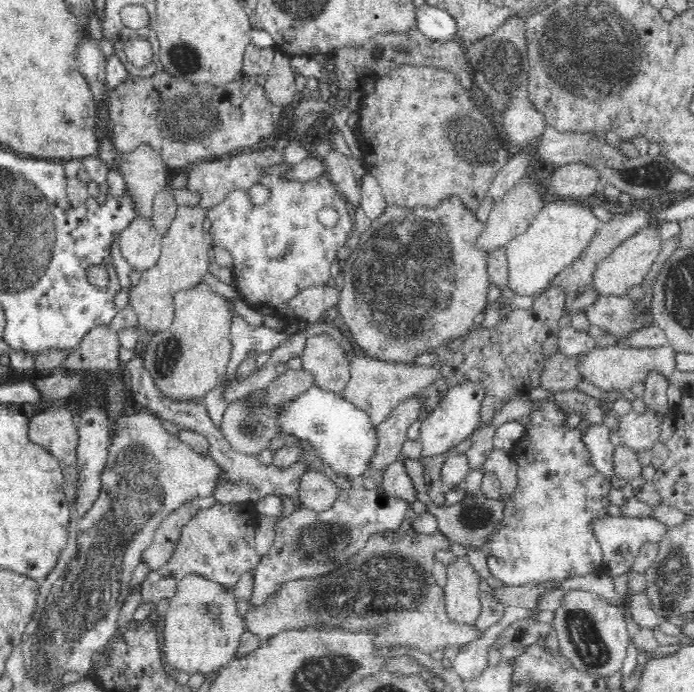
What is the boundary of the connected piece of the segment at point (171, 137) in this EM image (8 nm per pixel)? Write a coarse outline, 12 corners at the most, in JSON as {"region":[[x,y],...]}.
{"region":[[128,72],[112,88],[120,152],[146,142],[173,168],[282,134],[254,84]]}

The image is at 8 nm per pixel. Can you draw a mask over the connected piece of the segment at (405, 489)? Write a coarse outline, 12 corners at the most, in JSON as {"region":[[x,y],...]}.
{"region":[[402,461],[384,468],[380,488],[411,506],[418,489]]}

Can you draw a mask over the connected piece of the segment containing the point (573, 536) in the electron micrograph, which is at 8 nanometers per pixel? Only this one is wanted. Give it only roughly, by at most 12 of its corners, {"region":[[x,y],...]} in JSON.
{"region":[[542,400],[514,514],[486,543],[506,587],[599,571],[609,479]]}

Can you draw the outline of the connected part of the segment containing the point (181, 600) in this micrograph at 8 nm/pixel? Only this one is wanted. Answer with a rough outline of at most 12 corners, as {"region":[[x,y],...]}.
{"region":[[190,572],[172,592],[163,654],[211,676],[245,630],[231,591]]}

